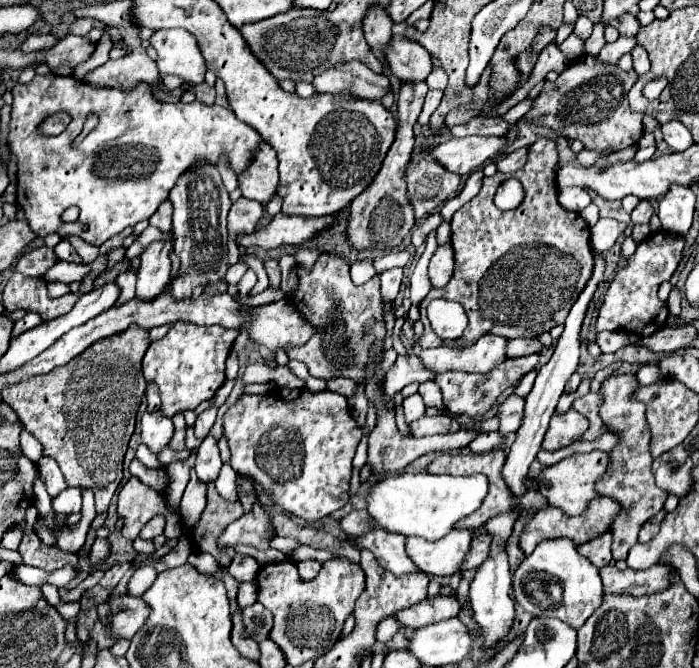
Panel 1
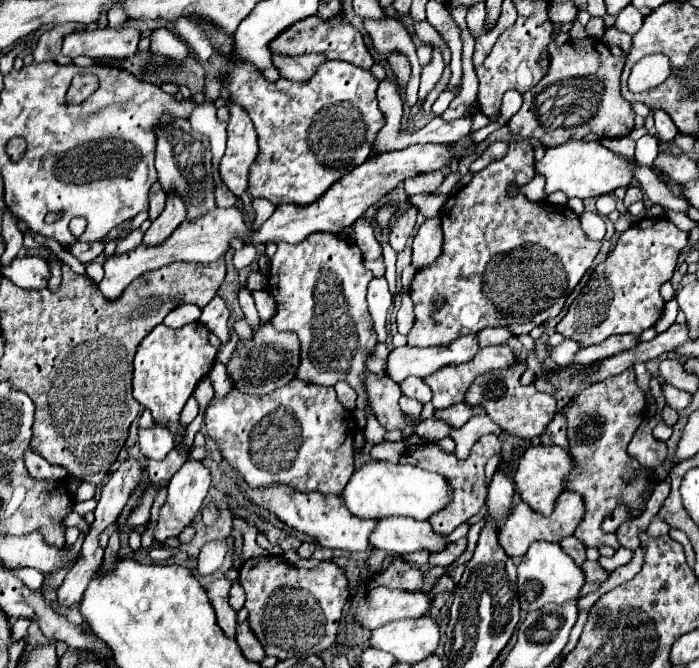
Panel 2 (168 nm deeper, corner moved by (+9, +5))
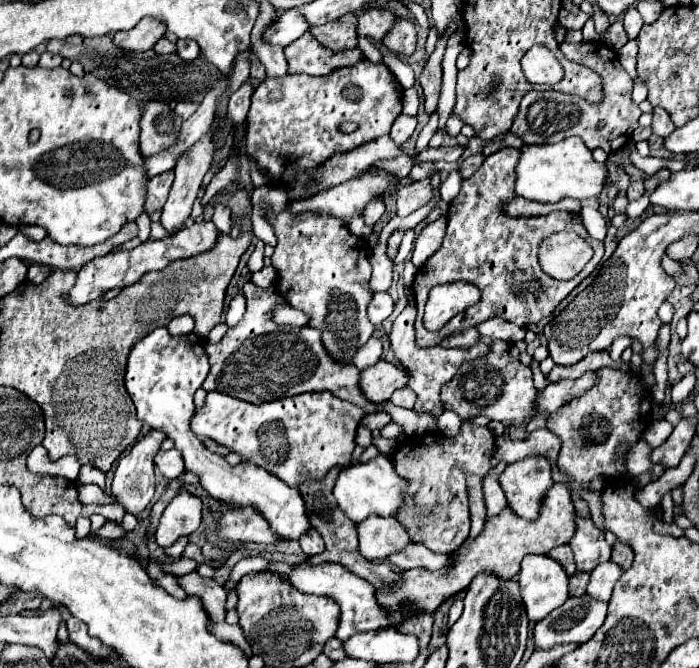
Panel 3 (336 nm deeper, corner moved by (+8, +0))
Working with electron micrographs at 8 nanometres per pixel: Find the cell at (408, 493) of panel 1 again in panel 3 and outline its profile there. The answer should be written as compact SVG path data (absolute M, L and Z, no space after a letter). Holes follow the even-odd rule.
M378 455L366 463L350 465L344 471L340 471L336 485L334 485L334 497L338 507L354 521L364 521L368 515L380 515L390 517L396 513L396 509L402 505L402 493L406 489L406 481L398 477L392 463L386 455Z

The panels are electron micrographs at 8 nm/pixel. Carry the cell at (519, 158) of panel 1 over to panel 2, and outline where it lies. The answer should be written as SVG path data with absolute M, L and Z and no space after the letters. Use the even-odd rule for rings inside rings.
M493 142L493 144L489 144L489 148L471 164L471 172L481 172L493 160L501 160L505 156L507 148L509 148L509 142Z

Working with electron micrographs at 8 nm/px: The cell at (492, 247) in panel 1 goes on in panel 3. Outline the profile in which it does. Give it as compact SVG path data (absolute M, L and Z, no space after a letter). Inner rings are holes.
M502 149L482 163L482 167L470 177L462 181L460 193L452 199L450 211L448 211L448 229L446 237L440 245L440 249L418 269L412 291L416 295L416 339L420 347L434 347L444 337L452 335L458 329L476 327L478 323L502 317L504 321L510 321L514 325L524 327L526 323L538 323L558 307L558 303L584 279L592 273L592 269L600 263L604 255L604 243L594 241L588 231L582 225L580 215L566 213L566 211L554 211L550 215L542 217L508 217L502 213L502 205L514 197L514 167L518 163L518 149ZM558 231L576 231L582 235L594 249L594 257L590 259L588 267L584 267L582 273L578 273L570 281L556 281L542 273L538 263L538 247L542 239L550 237ZM450 281L468 281L478 285L482 291L482 301L464 309L456 317L452 317L440 331L426 331L422 325L424 317L424 305L430 289L440 283Z

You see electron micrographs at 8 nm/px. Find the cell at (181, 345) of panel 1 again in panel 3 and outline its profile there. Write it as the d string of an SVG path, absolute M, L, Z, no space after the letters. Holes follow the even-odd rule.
M154 329L134 343L134 349L130 349L130 357L126 361L124 385L132 397L136 415L152 429L162 429L176 443L176 449L180 449L184 455L186 471L198 473L200 485L212 497L232 501L238 507L252 505L270 521L278 535L286 539L298 539L302 533L312 529L298 489L290 489L290 485L254 465L230 465L222 455L208 451L204 443L190 431L190 419L196 411L192 395L210 371L204 345L204 339L194 333L172 337L168 329Z

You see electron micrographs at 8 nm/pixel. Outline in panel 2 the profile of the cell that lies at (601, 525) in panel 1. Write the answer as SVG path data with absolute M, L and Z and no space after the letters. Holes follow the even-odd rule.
M565 490L559 500L557 500L557 506L553 510L553 514L547 518L547 516L541 516L539 512L533 512L533 508L529 508L529 504L525 504L523 500L517 500L515 506L511 508L511 514L507 516L503 528L497 532L497 538L499 538L499 544L503 546L503 550L507 552L507 556L511 558L519 558L527 552L529 544L533 540L547 540L547 542L561 542L563 538L571 536L575 532L575 528L581 524L581 516L585 514L585 500L581 500L581 496L577 496L575 492L569 492Z

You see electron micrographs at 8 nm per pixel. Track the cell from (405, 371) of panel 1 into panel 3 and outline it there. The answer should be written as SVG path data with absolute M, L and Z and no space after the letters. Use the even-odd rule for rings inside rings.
M372 337L366 345L362 345L362 349L358 349L358 353L354 355L354 365L358 367L358 369L366 369L366 367L370 367L370 365L374 365L378 359L380 359L380 355L382 355L382 343L376 339L376 337Z

